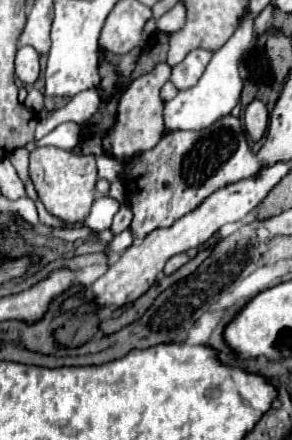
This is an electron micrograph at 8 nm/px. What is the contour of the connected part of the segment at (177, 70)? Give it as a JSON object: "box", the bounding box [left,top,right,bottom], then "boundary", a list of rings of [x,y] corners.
{"box":[170,50,212,90],"boundary":[[[192,50],[180,64],[176,64],[172,68],[170,82],[178,90],[186,90],[186,88],[194,86],[200,80],[210,56],[212,56],[212,52],[208,52],[208,50]]]}

